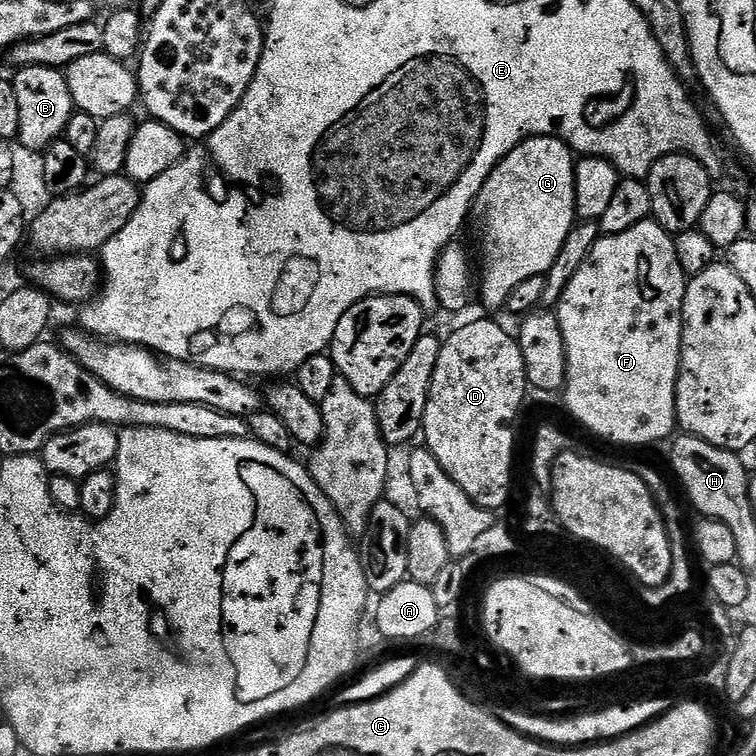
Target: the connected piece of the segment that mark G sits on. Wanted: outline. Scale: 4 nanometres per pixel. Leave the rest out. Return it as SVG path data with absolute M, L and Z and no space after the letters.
M532 136L523 140L517 148L510 150L494 166L486 178L482 190L476 195L474 220L480 227L480 256L484 265L478 268L478 300L488 308L501 308L507 305L510 290L526 282L526 278L544 276L554 266L566 234L570 234L573 224L577 223L576 203L574 202L574 170L576 160L568 145L557 136Z

